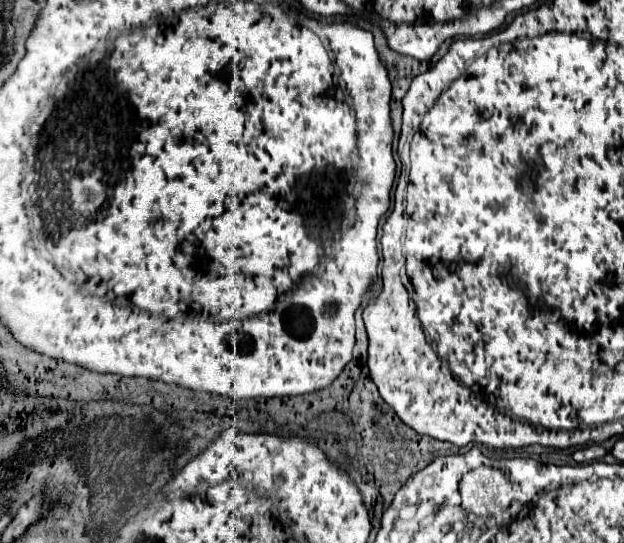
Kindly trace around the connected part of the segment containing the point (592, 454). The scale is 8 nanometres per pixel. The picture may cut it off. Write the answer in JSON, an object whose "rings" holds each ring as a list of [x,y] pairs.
{"rings":[[[588,445],[588,447],[582,447],[578,451],[572,453],[572,459],[576,463],[592,463],[592,461],[598,461],[606,455],[606,449],[600,447],[600,445]]]}

